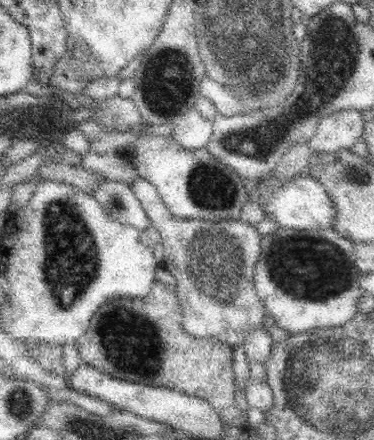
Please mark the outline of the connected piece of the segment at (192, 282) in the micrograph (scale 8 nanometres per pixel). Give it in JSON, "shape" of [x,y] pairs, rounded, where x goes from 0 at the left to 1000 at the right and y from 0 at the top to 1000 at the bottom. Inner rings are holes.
{"shape":[[[369,400],[340,416],[345,432],[369,450],[401,507],[428,532],[439,561],[436,609],[471,632],[471,666],[489,705],[495,752],[519,768],[578,768],[612,786],[655,770],[663,752],[703,734],[706,691],[687,661],[687,609],[701,586],[701,534],[684,516],[639,502],[535,502],[460,493],[428,436],[401,411]]]}

